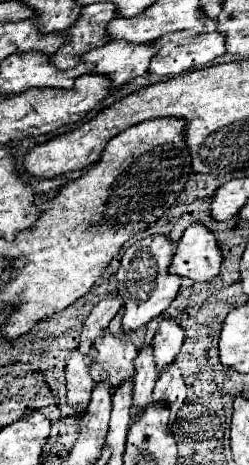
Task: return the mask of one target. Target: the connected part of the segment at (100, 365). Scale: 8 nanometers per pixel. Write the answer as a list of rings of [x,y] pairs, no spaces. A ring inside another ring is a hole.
[[[108,333],[106,337],[96,339],[94,347],[98,353],[90,367],[90,375],[96,383],[102,381],[102,373],[106,373],[110,389],[116,391],[124,381],[134,377],[134,359],[138,355],[134,345],[128,345]]]

